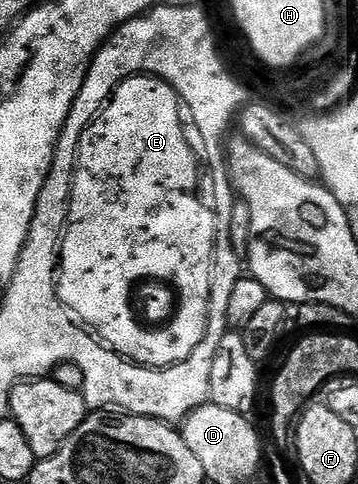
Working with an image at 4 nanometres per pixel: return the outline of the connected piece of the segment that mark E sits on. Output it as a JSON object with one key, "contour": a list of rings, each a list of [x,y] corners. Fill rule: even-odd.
{"contour":[[[142,75],[132,77],[129,85],[120,85],[108,105],[101,110],[83,131],[81,146],[77,152],[77,170],[73,173],[73,190],[69,200],[69,222],[65,224],[65,235],[61,239],[61,252],[59,254],[59,268],[55,274],[57,294],[62,305],[66,309],[77,309],[85,321],[93,321],[92,332],[104,344],[108,345],[114,353],[122,357],[129,353],[129,359],[133,367],[141,367],[145,371],[170,371],[177,366],[185,365],[189,358],[193,357],[197,349],[205,344],[205,338],[209,335],[209,326],[213,317],[213,273],[216,272],[217,248],[219,248],[219,227],[215,227],[215,179],[209,169],[209,161],[205,158],[203,139],[196,131],[187,130],[181,126],[183,121],[183,109],[179,104],[177,92],[166,81],[159,77]],[[137,277],[150,277],[155,283],[161,281],[170,285],[172,292],[181,301],[181,313],[177,313],[177,321],[169,325],[169,329],[161,329],[161,333],[145,333],[145,329],[137,329],[137,321],[133,321],[133,313],[129,313],[129,285],[137,281]]]}

